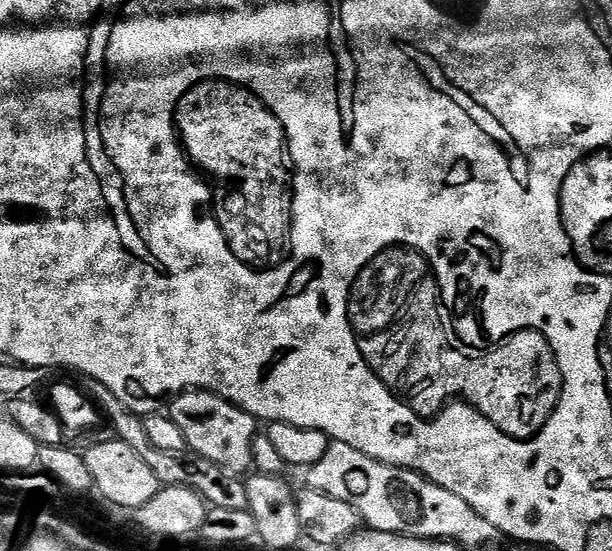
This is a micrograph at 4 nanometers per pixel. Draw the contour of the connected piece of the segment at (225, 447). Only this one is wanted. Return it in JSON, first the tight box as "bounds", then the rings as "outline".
{"bounds":[170,389,258,471],"outline":[[[190,389],[186,393],[178,393],[171,398],[170,405],[171,419],[178,423],[178,427],[186,435],[188,449],[193,454],[210,459],[229,471],[253,468],[252,444],[258,436],[258,422],[255,417],[240,409],[233,401],[206,389]]]}

